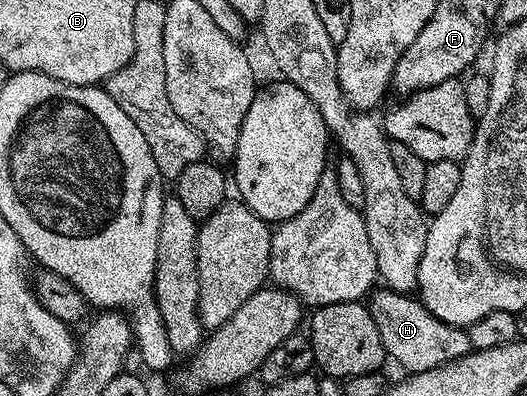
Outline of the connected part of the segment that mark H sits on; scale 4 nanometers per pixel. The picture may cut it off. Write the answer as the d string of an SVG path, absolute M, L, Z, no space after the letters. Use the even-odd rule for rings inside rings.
M390 288L379 289L372 289L369 295L373 324L377 324L377 332L381 336L386 357L390 361L392 358L403 372L407 374L429 372L433 368L471 353L470 336L464 327L447 325L444 321L437 320L437 316L429 313L418 297L410 293Z

